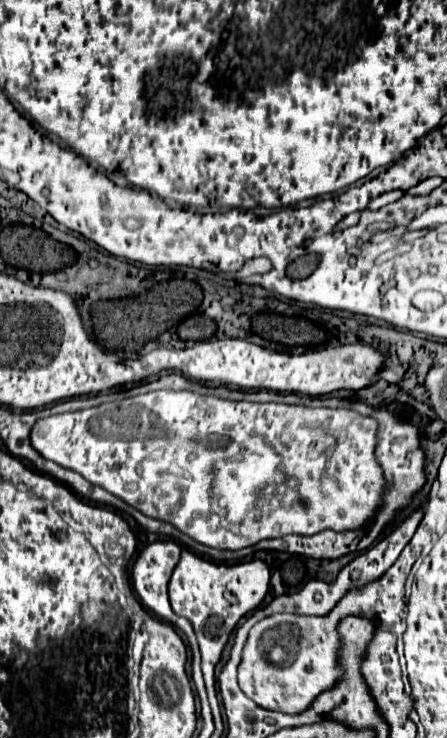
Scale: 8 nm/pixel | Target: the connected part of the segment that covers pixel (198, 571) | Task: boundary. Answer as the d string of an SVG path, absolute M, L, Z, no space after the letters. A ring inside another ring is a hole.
M183 549L181 561L169 581L169 599L177 615L187 617L193 623L197 641L201 647L201 669L211 701L215 701L215 665L243 615L257 609L269 591L271 567L263 561L249 561L237 565L215 565Z

